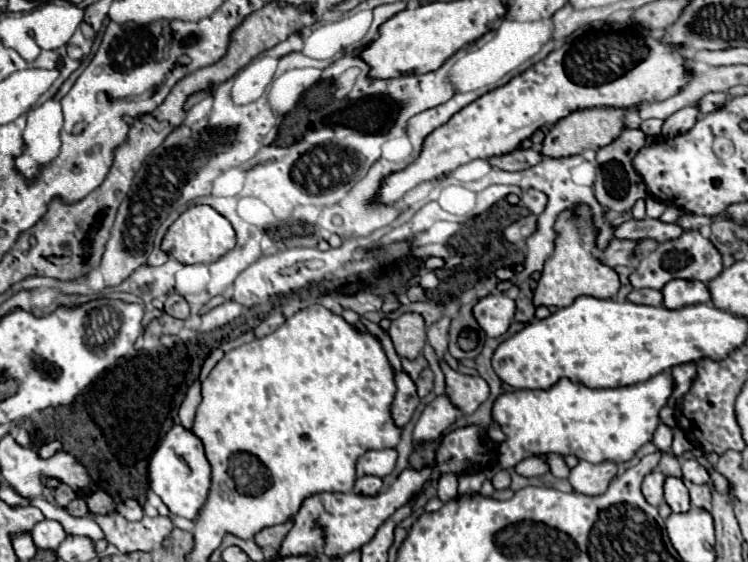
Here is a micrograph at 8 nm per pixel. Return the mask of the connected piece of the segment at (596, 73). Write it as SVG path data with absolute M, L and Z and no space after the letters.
M589 25L579 27L567 37L565 45L551 51L507 85L485 93L435 129L425 139L419 159L405 171L393 173L383 181L379 201L395 203L415 185L447 175L451 169L473 159L491 159L511 153L537 129L553 125L573 111L595 107L635 109L643 103L677 95L695 75L681 49L683 45L669 45L661 37L651 37L651 31L639 25L619 31Z

